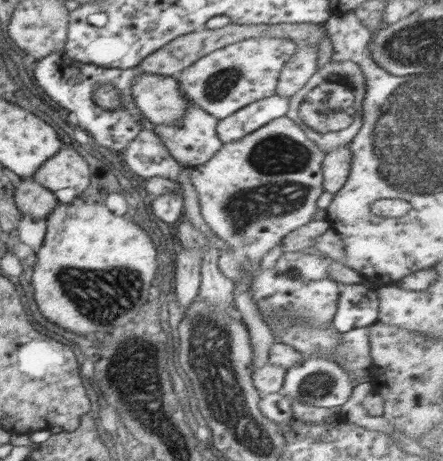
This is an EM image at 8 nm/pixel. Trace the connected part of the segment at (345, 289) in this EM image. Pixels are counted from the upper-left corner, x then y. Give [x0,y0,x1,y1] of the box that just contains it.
[331,283,379,333]

